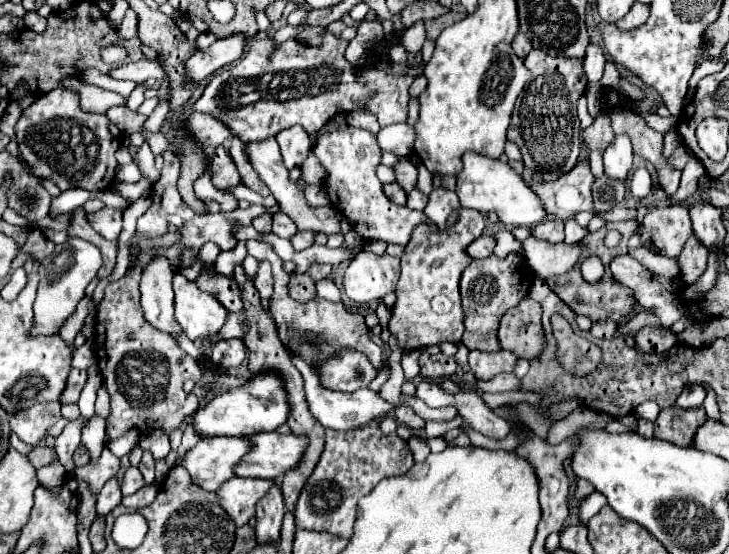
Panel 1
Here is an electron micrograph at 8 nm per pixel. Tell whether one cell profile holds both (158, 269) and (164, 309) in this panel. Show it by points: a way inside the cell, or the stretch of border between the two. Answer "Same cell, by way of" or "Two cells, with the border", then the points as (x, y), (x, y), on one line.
Same cell, by way of (164, 289)

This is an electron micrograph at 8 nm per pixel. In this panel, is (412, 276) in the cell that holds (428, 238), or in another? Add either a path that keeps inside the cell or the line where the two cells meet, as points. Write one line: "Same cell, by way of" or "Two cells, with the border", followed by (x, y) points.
Same cell, by way of (416, 256)

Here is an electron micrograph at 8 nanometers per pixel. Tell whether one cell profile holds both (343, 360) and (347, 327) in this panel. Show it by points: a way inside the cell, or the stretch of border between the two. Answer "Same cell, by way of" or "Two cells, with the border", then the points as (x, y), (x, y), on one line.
Two cells, with the border (317, 367), (319, 362), (335, 355), (335, 352), (338, 352), (341, 348), (351, 348), (351, 350), (359, 351), (359, 354), (366, 354), (371, 362)

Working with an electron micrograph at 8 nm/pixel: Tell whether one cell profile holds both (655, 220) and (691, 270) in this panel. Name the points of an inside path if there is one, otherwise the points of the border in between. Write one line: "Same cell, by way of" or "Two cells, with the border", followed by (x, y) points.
Two cells, with the border (677, 259), (682, 254), (683, 248), (685, 247), (687, 240), (694, 234)

